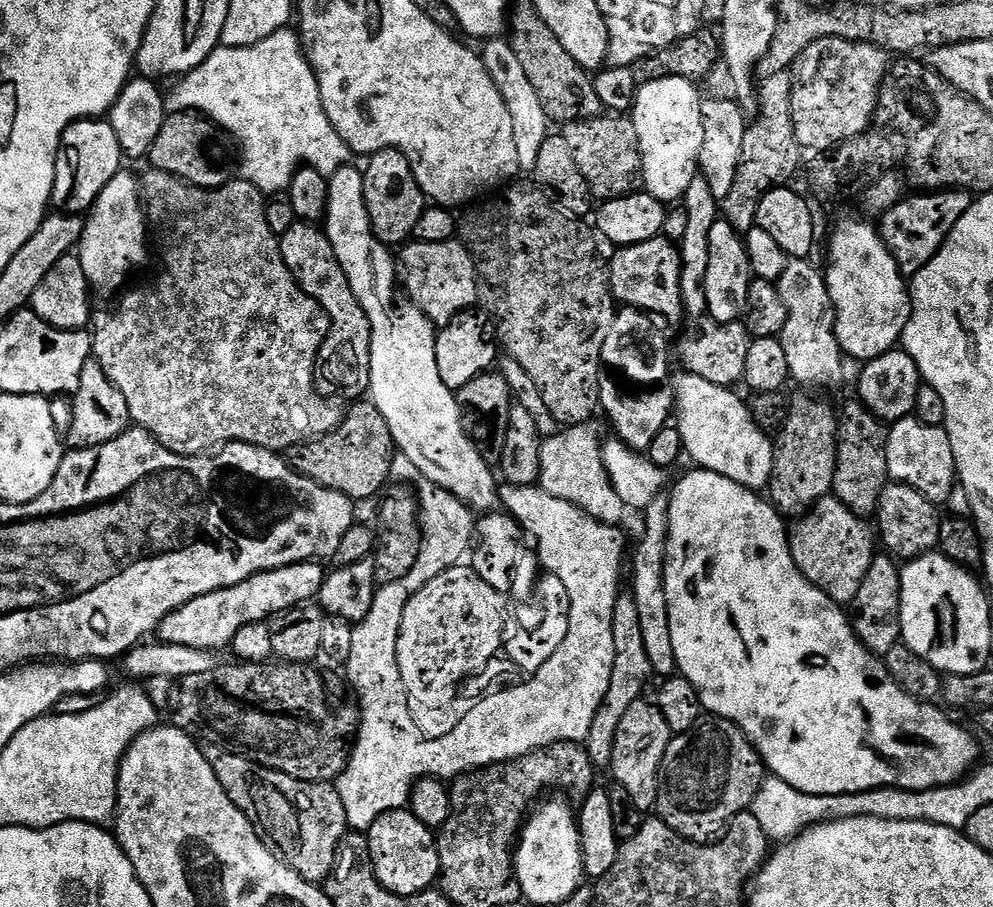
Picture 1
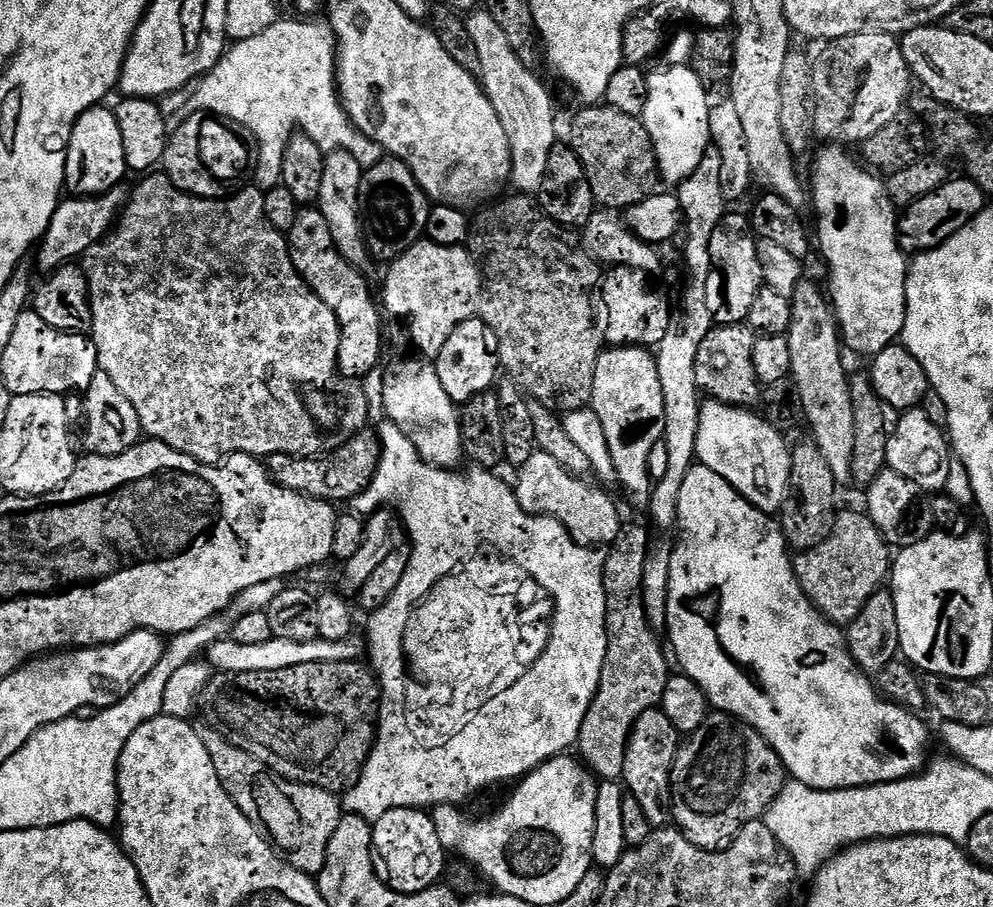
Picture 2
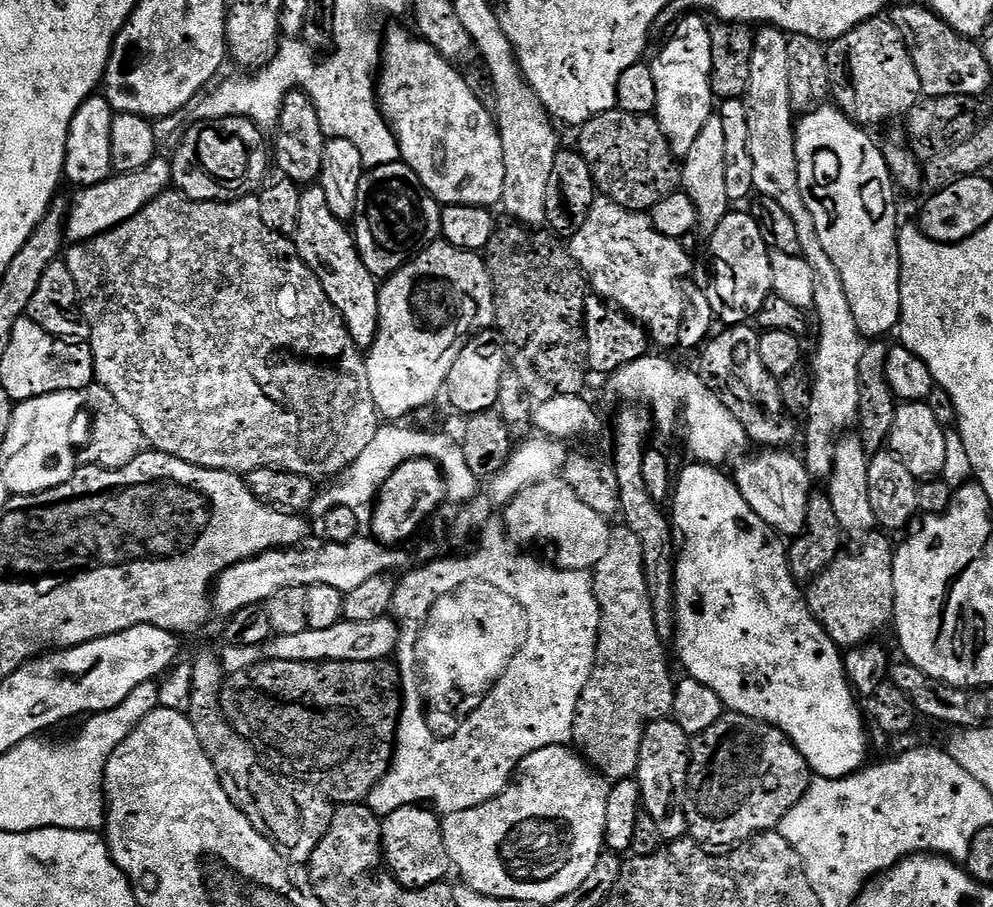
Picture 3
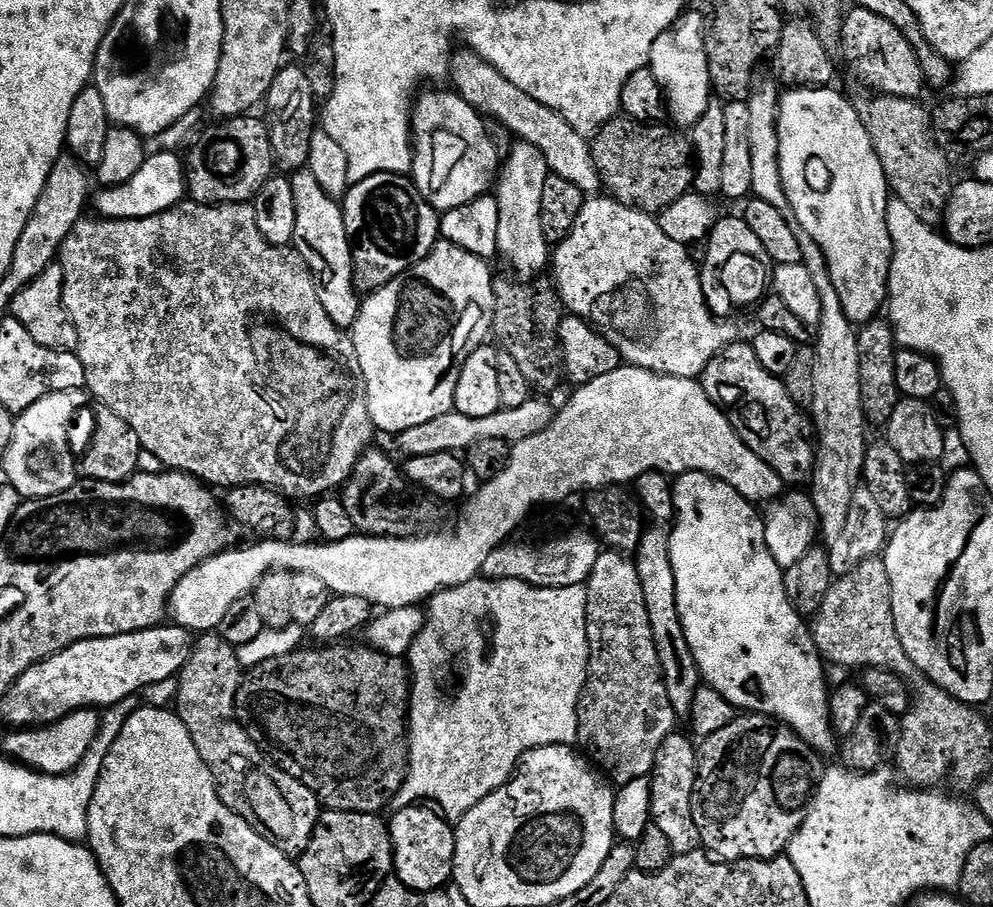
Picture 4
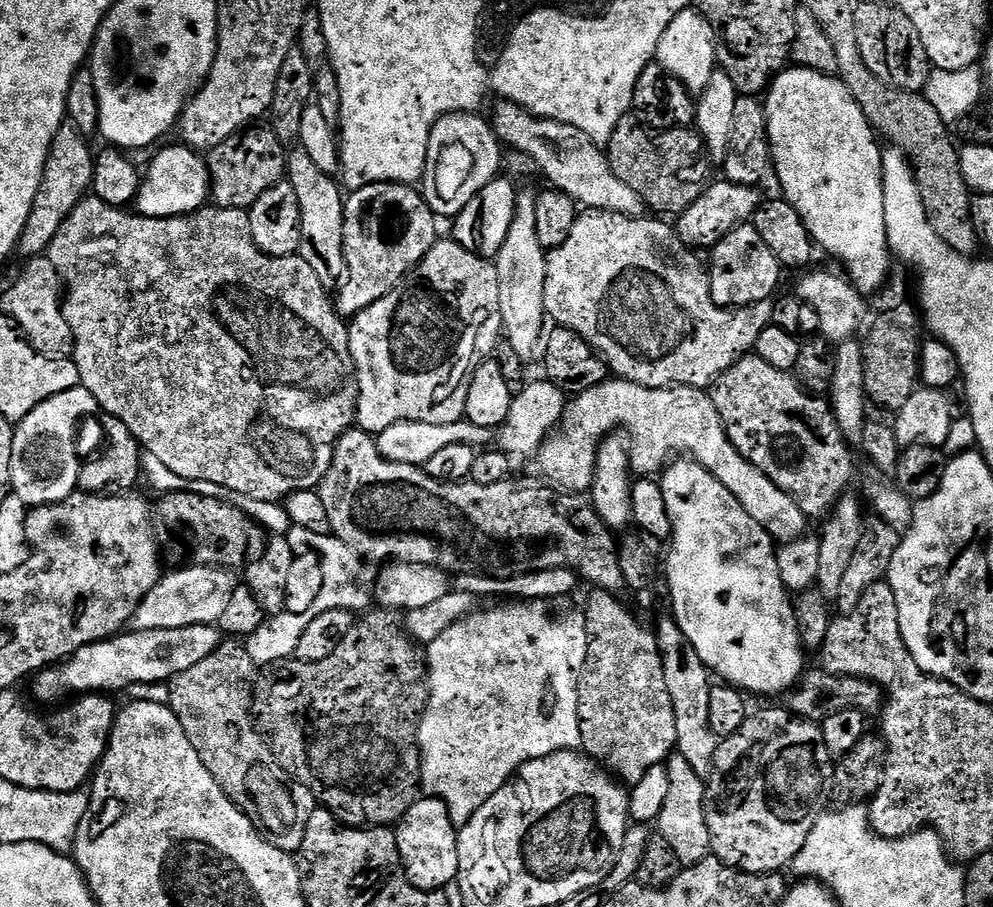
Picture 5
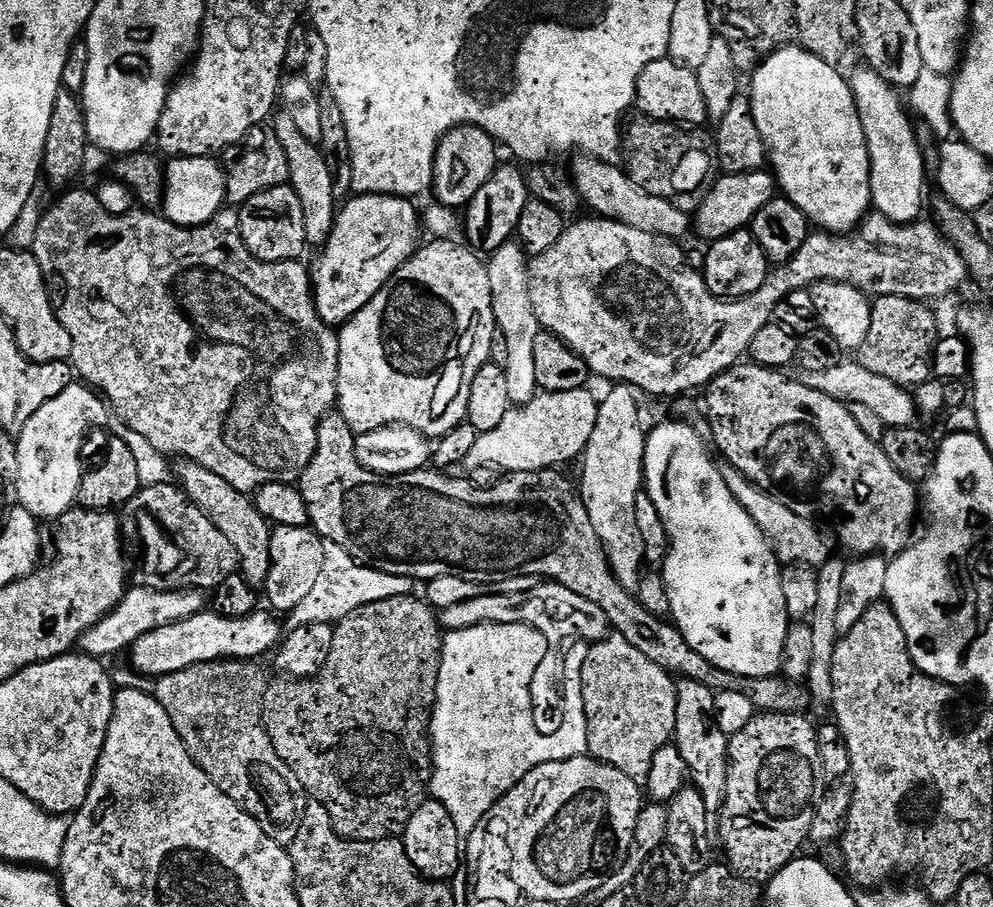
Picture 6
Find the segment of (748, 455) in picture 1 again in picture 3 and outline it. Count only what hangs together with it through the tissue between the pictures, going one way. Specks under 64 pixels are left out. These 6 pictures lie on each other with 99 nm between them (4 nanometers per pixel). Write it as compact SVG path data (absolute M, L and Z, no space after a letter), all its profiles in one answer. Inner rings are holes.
M760 450L757 456L744 460L734 471L734 479L742 498L776 533L784 538L795 538L806 526L808 497L813 495L813 477L808 474L808 467L803 459L792 450Z

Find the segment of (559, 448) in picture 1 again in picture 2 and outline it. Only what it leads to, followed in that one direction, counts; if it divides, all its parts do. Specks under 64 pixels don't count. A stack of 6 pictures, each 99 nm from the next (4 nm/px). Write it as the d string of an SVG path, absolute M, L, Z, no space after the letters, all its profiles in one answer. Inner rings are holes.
M537 451L530 462L519 465L520 477L514 480L514 489L522 510L529 516L552 516L568 528L568 533L578 544L607 546L618 538L622 523L616 504L603 492L603 487L595 488L588 480L573 476L555 461L550 454Z

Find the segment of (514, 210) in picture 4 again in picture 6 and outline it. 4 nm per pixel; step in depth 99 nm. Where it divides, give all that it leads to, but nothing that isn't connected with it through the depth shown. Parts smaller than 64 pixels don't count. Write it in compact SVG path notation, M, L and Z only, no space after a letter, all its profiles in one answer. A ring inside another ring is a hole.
M508 241L489 259L488 277L490 278L492 305L494 306L497 331L506 346L506 362L504 368L509 383L510 400L514 406L520 407L530 403L538 394L535 377L534 343L542 331L537 315L534 314L529 292L530 267L527 253L515 241Z

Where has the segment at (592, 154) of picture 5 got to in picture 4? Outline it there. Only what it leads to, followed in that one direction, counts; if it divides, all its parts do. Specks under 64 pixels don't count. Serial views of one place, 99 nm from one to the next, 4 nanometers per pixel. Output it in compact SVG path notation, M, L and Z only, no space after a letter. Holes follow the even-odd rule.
M471 50L463 51L457 51L450 60L450 82L451 85L454 84L452 86L458 95L467 104L472 105L477 112L497 119L502 126L508 127L517 141L524 141L536 146L545 155L546 162L549 163L551 171L555 175L566 178L568 182L574 182L574 186L578 186L585 194L595 193L592 191L598 186L601 187L602 177L599 170L596 169L596 160L592 157L591 143L585 137L579 136L570 126L570 122L566 122L566 118L562 118L557 112L546 106L542 106L542 102L530 98L530 94L526 94L526 90L518 90L518 86L514 86L514 82L502 78L502 74L490 61L483 60Z

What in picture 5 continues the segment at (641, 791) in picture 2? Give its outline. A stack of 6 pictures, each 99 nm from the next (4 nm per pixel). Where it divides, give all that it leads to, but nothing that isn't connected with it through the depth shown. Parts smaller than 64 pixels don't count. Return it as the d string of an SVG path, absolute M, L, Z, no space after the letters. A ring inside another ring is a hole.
M679 754L668 757L666 767L670 774L670 791L666 793L666 802L662 805L662 814L658 821L658 835L670 842L678 862L685 868L709 859L712 850L710 826L706 824L704 798L706 795L705 777L694 774L690 762Z

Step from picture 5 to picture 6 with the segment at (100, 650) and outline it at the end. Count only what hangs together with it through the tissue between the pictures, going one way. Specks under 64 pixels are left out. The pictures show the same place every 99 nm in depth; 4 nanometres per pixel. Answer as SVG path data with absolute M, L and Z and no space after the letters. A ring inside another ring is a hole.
M205 610L184 621L174 621L172 625L162 626L133 642L130 647L131 667L143 676L159 678L186 670L195 664L215 660L255 661L264 658L260 656L266 655L268 651L271 653L282 640L281 621L276 621L277 617L271 611L268 612L257 610L246 618L230 618L221 616L215 610Z

